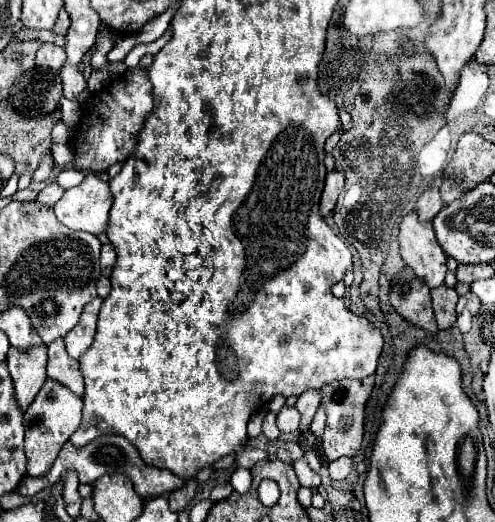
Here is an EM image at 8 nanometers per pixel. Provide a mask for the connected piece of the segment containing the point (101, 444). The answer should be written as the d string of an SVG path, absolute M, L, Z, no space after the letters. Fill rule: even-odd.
M104 434L104 436L100 436L100 438L92 440L92 442L88 442L88 444L82 446L82 448L76 448L72 442L66 442L53 463L52 470L48 470L44 476L38 476L38 478L34 478L34 476L24 476L24 480L18 484L16 492L22 494L22 496L26 496L26 498L32 498L36 492L40 492L40 490L44 490L44 488L56 484L56 482L60 480L62 472L68 470L68 468L72 468L72 470L78 472L78 478L80 478L82 484L92 484L92 482L96 482L98 476L102 476L102 474L118 474L118 472L122 472L122 474L126 474L126 476L132 480L134 490L136 490L142 498L160 496L160 494L164 494L164 492L172 492L172 490L182 488L182 486L186 484L186 480L180 480L178 476L174 476L174 474L168 472L168 470L160 470L160 468L152 468L152 466L144 464L144 460L142 460L140 454L138 454L138 450L136 450L124 436Z

